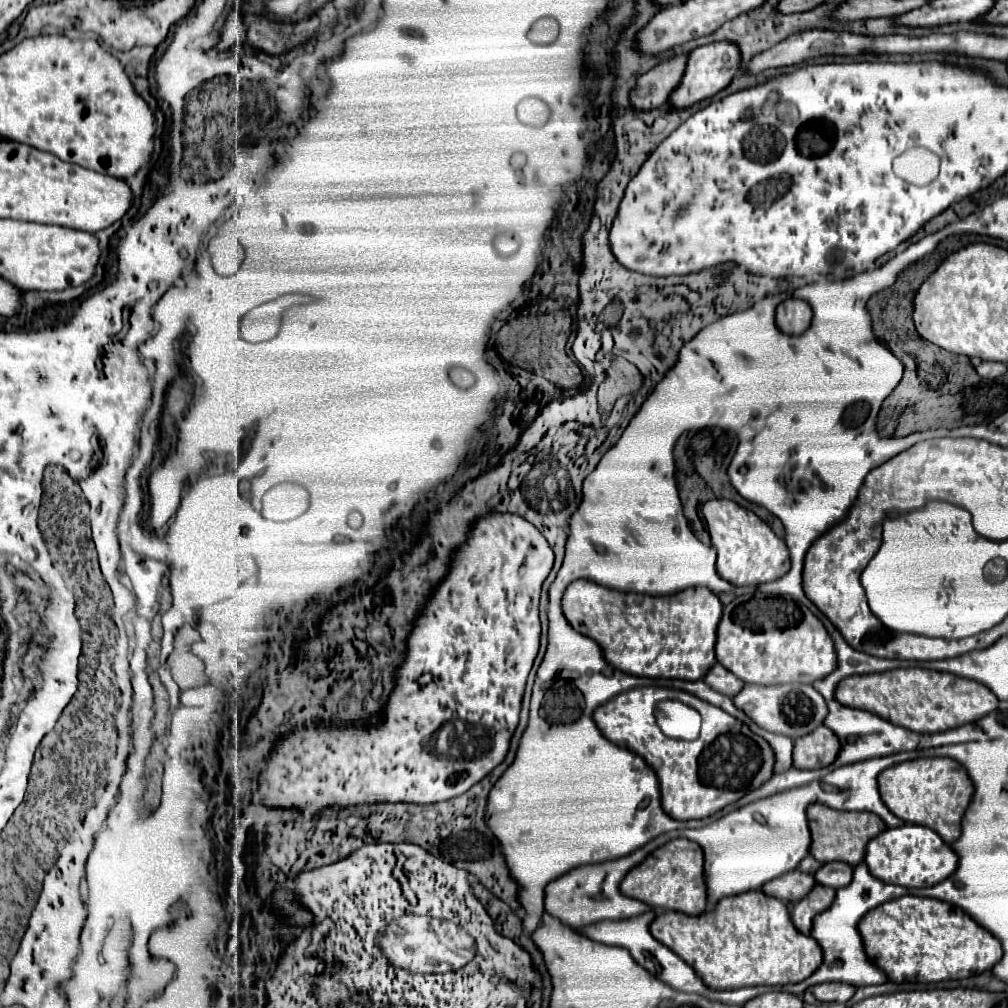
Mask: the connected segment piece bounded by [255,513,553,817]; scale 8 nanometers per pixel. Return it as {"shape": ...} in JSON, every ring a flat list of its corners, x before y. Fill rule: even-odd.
{"shape":[[487,513,481,515,477,523,473,523,473,529,469,529,469,537,465,539,465,545,459,545,459,549,453,549,451,553,451,565,445,575,445,581,439,581,433,593,429,595,429,601,425,601,425,609,421,609,421,617,417,617,417,625,413,625,413,633,409,633,409,653,405,661,401,663,401,669,397,669,397,685,393,687,393,693,389,693,389,701,385,703,385,709,381,713,375,713,373,717,367,717,365,721,357,721,355,725,341,725,339,721,307,721,301,727,285,733,285,737,279,737,267,757,267,765,263,769,263,777,257,777,257,803,273,809,299,809,307,815,321,815,329,807,357,807,357,805,377,805,377,803,415,803,415,805,431,805,439,801,447,801,453,797,463,795,469,791,475,783,479,783,483,777,487,777,507,755,509,739,519,723,519,711,521,711,521,699,527,683,527,675,531,671,533,659,537,657,540,646,541,623,539,618,539,601,541,585,547,579,549,571,553,567,553,551,545,537,539,533,535,525,529,525,529,521,515,517,515,513],[429,671,433,675,431,683,421,687,417,683,419,675]]}

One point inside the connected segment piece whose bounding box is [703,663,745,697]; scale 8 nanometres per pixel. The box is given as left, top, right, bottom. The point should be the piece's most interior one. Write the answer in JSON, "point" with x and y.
{"point":[721,680]}

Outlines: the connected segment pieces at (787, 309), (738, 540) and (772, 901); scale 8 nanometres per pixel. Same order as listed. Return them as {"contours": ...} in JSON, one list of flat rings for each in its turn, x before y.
{"contours":[[[787,297,775,311,775,323,787,335,801,335,811,325,811,317,811,307,795,297]],[[729,499,705,501,701,511,707,521,713,547,717,549,717,573,725,581,733,585,761,585,775,581,789,571,791,561,787,545,753,511,747,511]],[[763,891,725,897,711,911,697,917,665,911,649,925,651,935,677,953,707,987,729,991,749,985,787,985,807,979,821,965,821,947,801,935,789,917,789,907]]]}

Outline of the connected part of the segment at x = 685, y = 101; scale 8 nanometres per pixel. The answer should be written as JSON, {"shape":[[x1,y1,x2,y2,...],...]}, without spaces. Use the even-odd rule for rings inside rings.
{"shape":[[709,43,703,47,697,47,695,51,691,51,687,55,687,67,685,73,681,77,681,83,677,85,677,89,669,95,667,105,671,109,687,109,689,105,695,105,703,99,711,99,713,95,717,95,721,89,725,89,731,79,735,77,735,73,741,69,741,55,739,55,739,47,735,43]]}

